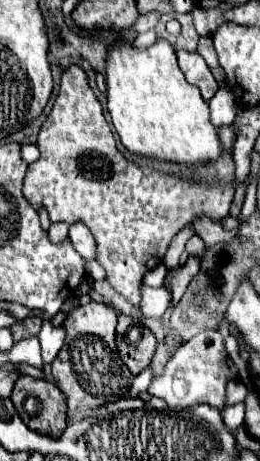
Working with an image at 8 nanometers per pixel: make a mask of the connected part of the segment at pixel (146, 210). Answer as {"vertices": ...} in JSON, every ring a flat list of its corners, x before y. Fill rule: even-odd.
{"vertices":[[79,65,67,67,65,73,61,75,59,95,57,95,57,99,55,99,55,105,53,105,49,117,47,117,45,123,41,125,41,133,39,133,37,145,39,145,41,157,27,167,27,175,25,175,25,183,23,183,23,195,29,199,29,203,31,203,35,209,37,209,37,207,47,207,51,221,67,221,69,225,75,223,75,221,83,221,83,223,91,229,91,233,95,235,95,241,97,241,97,261,107,269,107,281,109,281,121,295,125,295,133,305,137,305,137,307,139,307,139,299,141,299,141,297,139,297,139,287,141,287,141,283,143,283,143,277,145,277,147,271,155,269,155,267,163,261,163,255,165,255,165,251,167,251,171,239,173,239,185,225,189,225,195,215,207,215,207,217,211,217,211,219,215,219,215,221,221,221,221,219,225,219,225,217,229,215,229,207,231,207,233,191,235,191,235,183,233,183,231,179,229,179,229,181,217,181,217,183,213,183,213,185,209,185,209,183,197,183,197,181,193,181,193,179,183,179,183,177,177,177,177,175,167,175,167,173,159,173,159,171,153,171,153,169,135,165,133,161,129,161,127,157,123,157,123,155,119,153,119,149,117,149,117,145,115,145,115,137,113,137,113,133,111,133,111,129,109,129,105,117,103,117,101,103,99,103,99,99,95,97,93,89,89,87,87,75,83,73,83,69,81,69]]}

